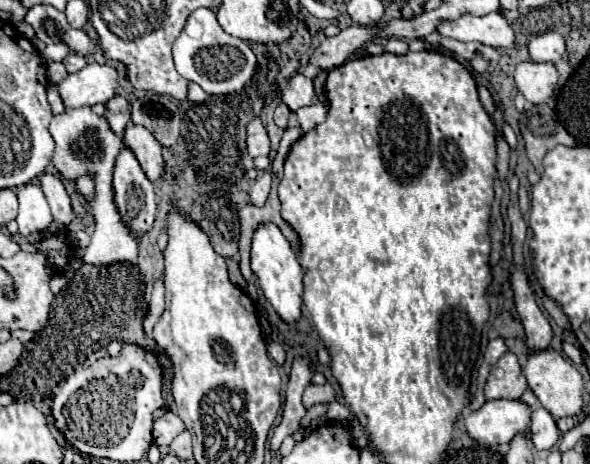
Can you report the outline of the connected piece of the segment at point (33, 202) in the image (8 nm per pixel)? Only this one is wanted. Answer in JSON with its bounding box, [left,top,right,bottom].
[16,182,52,236]

